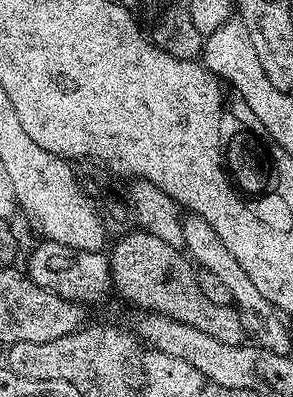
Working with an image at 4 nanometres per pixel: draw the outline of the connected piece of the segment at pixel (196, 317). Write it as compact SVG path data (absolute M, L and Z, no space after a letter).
M143 231L117 236L115 241L116 246L110 252L112 284L122 300L137 305L137 310L161 313L170 319L178 319L178 323L198 327L198 331L206 331L206 335L214 335L214 339L222 343L238 345L245 340L246 330L235 305L214 303L202 295L193 262L177 246L162 243L158 235Z

